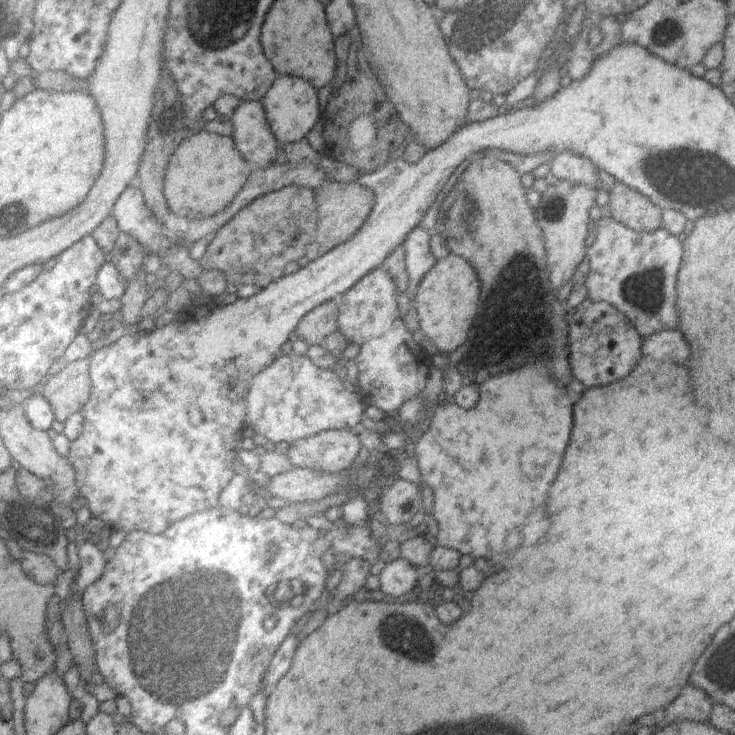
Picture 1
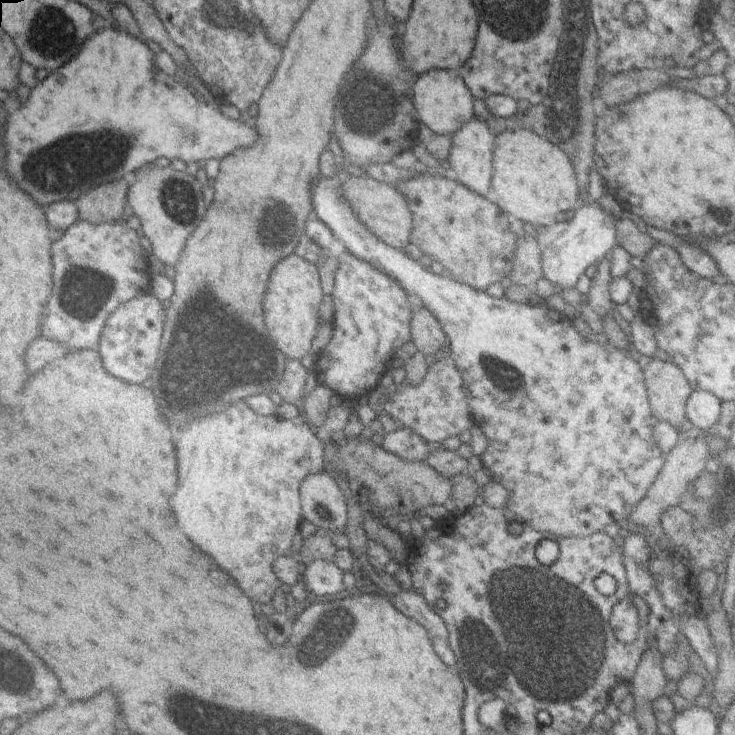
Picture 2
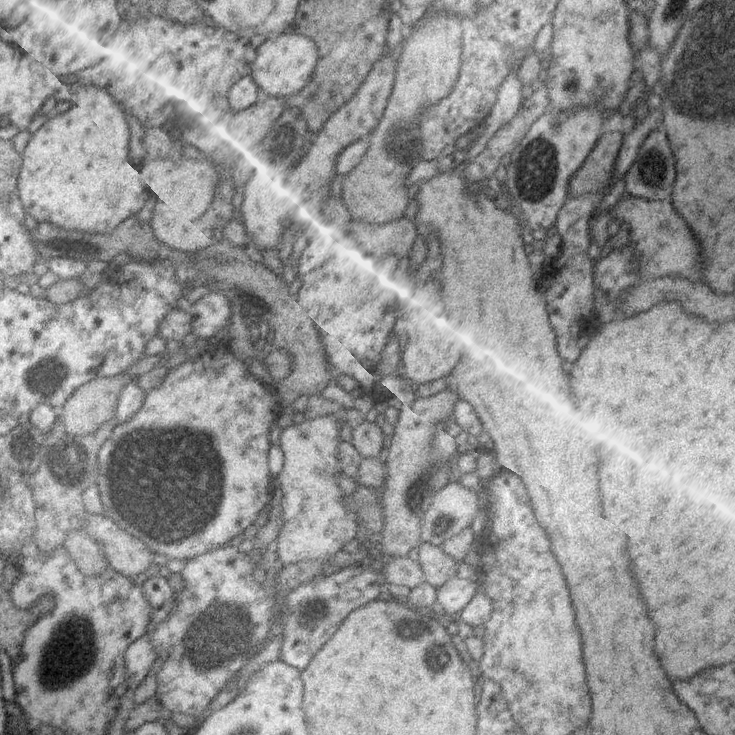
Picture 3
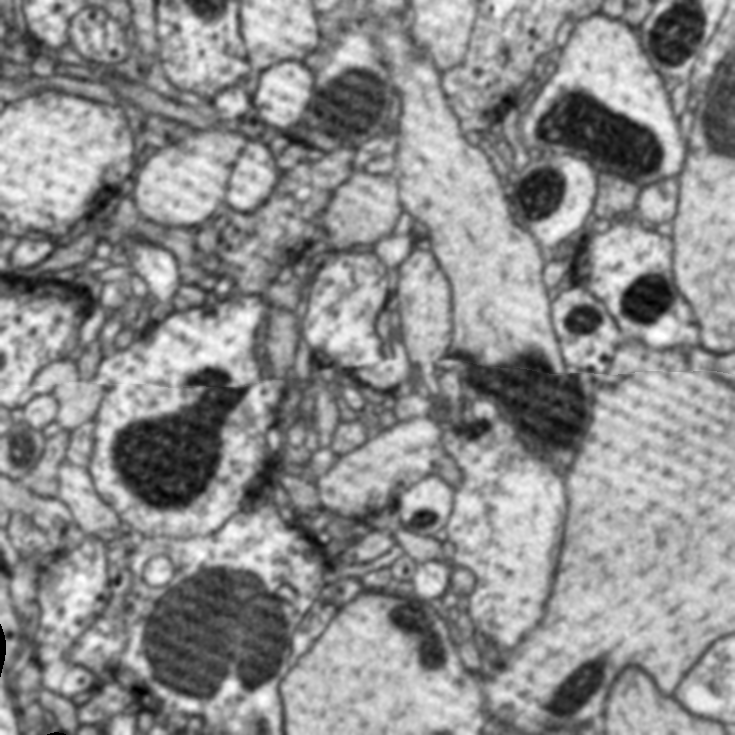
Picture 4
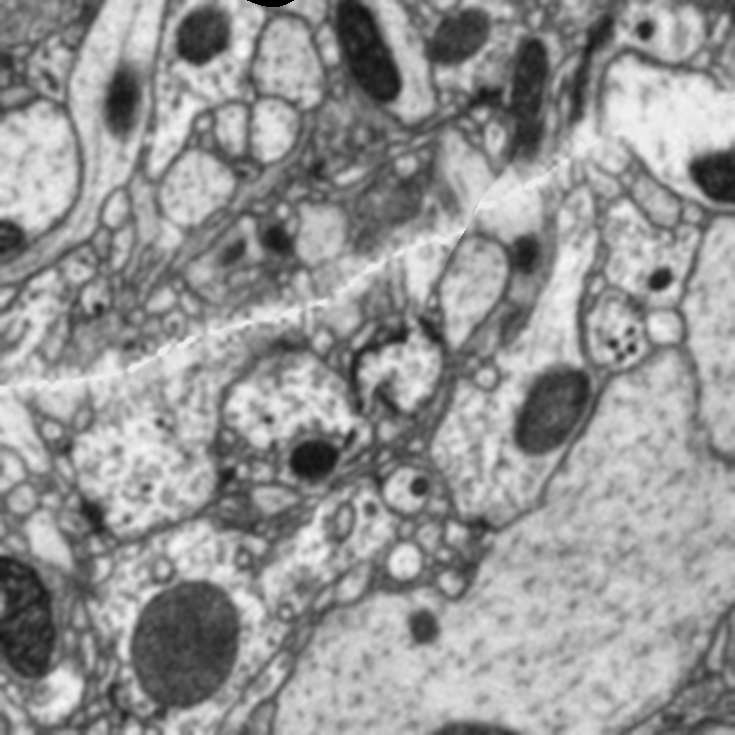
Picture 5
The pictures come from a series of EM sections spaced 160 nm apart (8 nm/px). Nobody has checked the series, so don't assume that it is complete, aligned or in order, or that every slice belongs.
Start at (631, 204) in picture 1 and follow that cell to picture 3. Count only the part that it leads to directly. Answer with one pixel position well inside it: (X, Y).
(594, 176)

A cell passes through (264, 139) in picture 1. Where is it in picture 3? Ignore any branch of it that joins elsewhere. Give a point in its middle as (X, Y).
(268, 196)

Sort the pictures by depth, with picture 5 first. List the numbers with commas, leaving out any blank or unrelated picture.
5, 1, 2, 4, 3

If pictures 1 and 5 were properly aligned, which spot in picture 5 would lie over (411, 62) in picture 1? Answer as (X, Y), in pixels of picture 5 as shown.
(396, 77)

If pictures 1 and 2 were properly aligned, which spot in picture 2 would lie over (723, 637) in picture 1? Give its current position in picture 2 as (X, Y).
(11, 637)

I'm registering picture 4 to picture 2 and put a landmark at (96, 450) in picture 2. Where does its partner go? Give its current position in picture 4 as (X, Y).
(650, 450)

